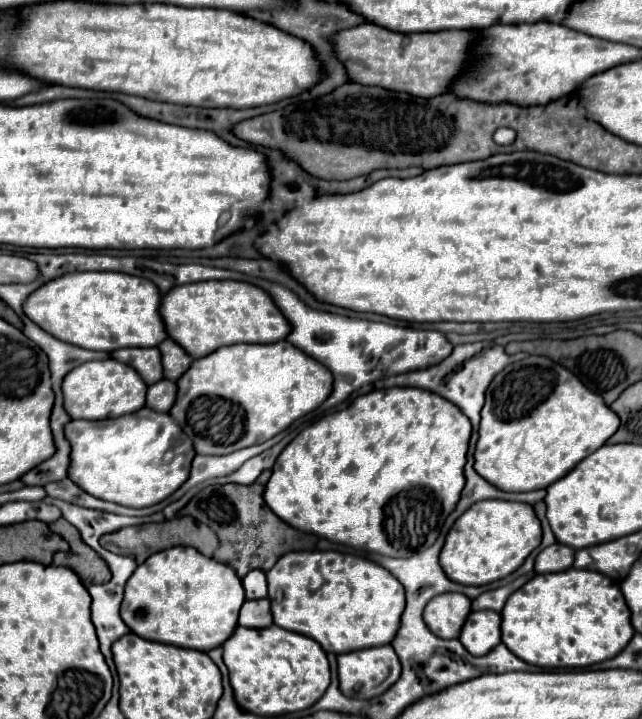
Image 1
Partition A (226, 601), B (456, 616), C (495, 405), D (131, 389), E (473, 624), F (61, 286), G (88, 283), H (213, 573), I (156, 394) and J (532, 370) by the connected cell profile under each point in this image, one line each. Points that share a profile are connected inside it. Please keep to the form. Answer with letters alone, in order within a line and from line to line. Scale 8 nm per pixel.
A H
B
C J
D
E
F G
I

